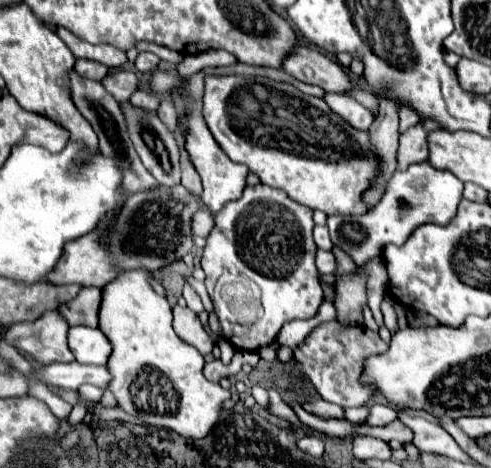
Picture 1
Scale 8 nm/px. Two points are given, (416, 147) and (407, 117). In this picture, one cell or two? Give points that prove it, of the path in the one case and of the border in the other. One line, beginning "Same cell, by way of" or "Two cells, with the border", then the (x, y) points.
Two cells, with the border (400, 135), (403, 134), (403, 132), (406, 132), (409, 128), (416, 126), (420, 121)

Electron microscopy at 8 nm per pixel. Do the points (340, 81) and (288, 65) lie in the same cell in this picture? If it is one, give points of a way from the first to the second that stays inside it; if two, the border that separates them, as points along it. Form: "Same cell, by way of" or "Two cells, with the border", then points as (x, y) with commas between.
Same cell, by way of (312, 64)

